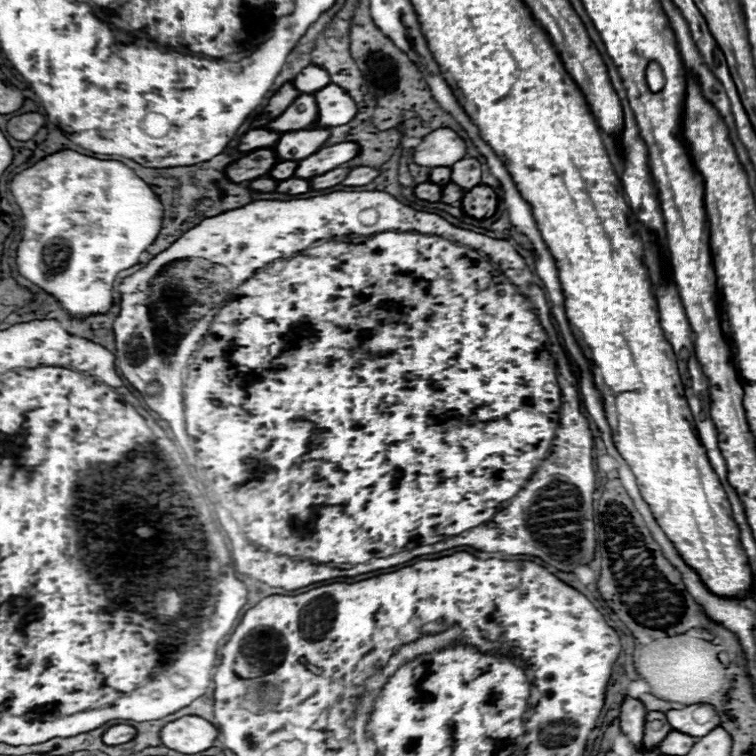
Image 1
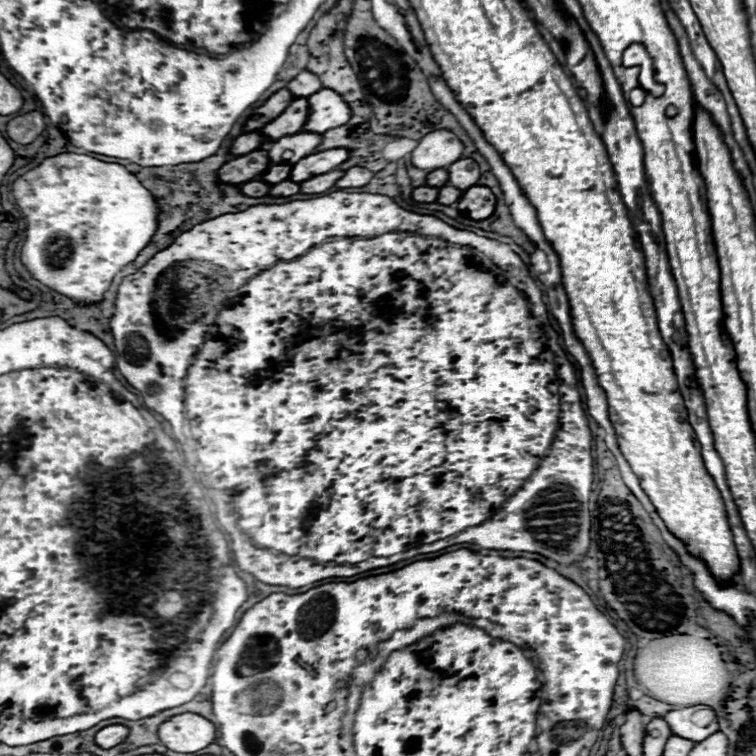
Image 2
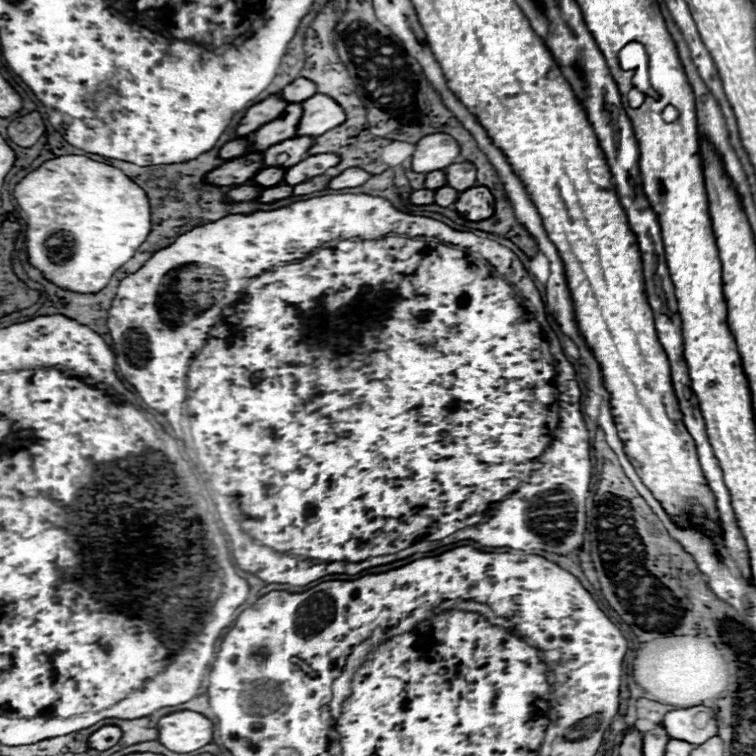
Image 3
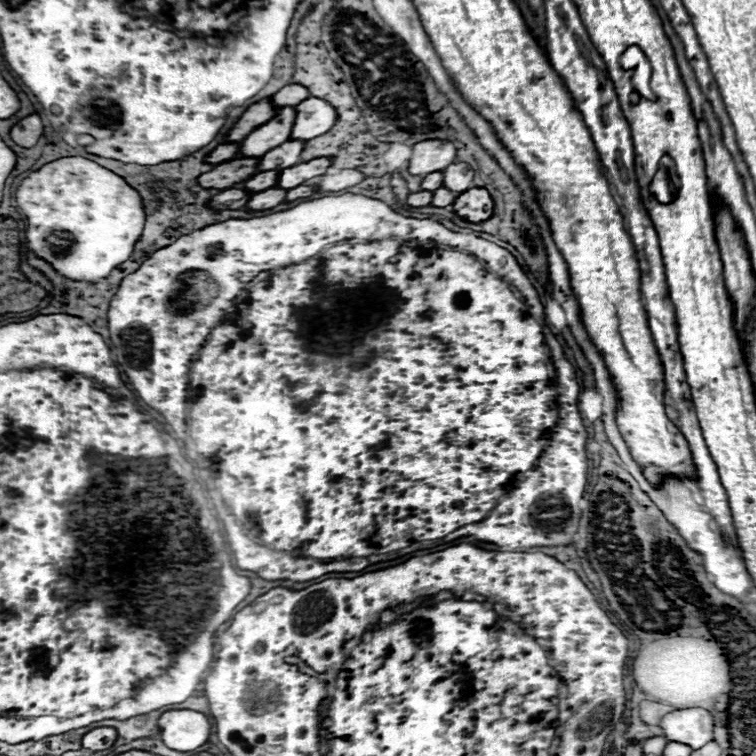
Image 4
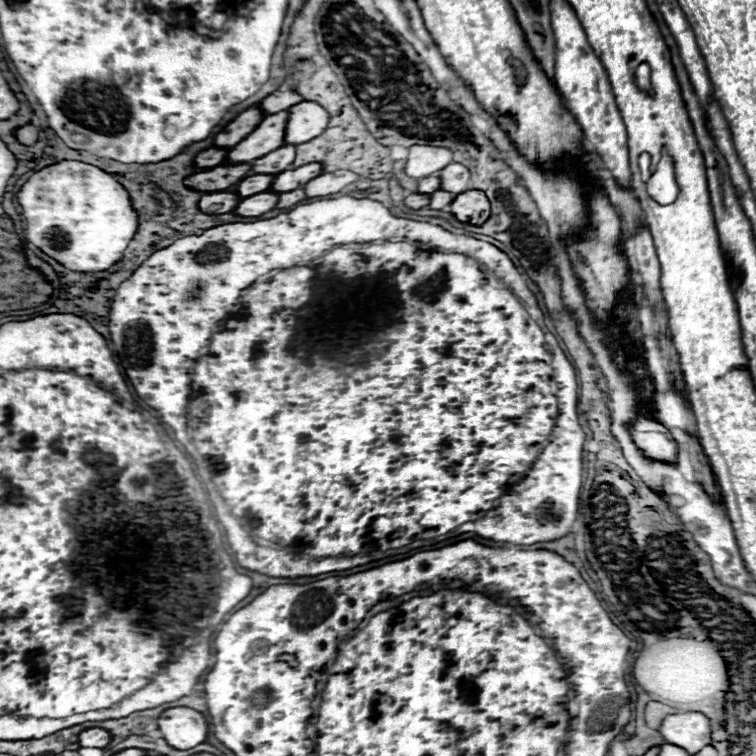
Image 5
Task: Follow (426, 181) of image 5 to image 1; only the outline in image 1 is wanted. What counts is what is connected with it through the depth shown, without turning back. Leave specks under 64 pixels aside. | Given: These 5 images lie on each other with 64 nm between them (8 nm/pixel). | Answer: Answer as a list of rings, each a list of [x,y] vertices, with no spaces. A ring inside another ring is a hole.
[[[448,166],[432,168],[432,172],[430,172],[430,178],[428,178],[428,180],[430,180],[430,182],[436,182],[436,184],[442,184],[442,186],[450,184],[450,182],[452,182],[452,178],[450,178],[450,168],[448,168]]]

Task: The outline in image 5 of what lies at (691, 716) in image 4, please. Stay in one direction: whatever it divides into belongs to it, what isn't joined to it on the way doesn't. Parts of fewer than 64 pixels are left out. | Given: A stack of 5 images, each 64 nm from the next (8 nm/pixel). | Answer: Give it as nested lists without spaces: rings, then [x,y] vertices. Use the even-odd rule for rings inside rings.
[[[680,712],[666,716],[660,726],[660,734],[666,742],[686,748],[690,754],[712,742],[710,720],[702,712]]]

